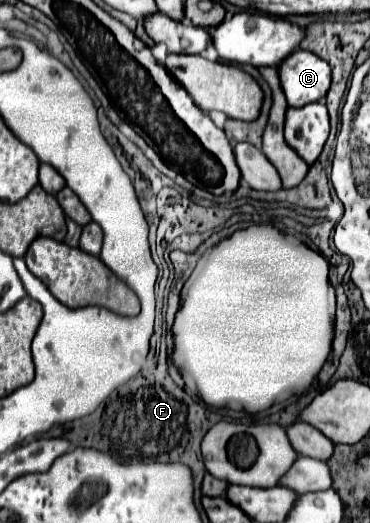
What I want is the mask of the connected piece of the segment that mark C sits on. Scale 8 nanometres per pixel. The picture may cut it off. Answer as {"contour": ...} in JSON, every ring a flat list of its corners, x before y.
{"contour":[[297,49,279,65,279,77,291,107,319,101,331,87,331,67,311,51]]}

